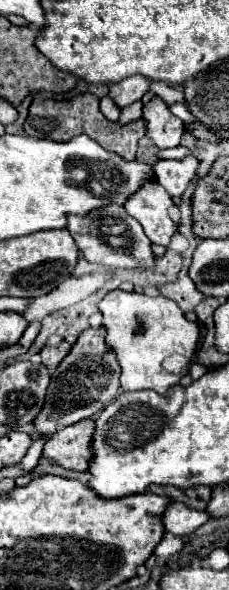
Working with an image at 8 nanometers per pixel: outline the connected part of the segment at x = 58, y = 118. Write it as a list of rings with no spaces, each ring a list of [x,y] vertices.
[[[78,94],[70,100],[50,100],[50,98],[42,100],[42,98],[36,98],[30,106],[30,114],[26,118],[24,132],[28,136],[48,138],[48,140],[54,140],[54,142],[68,142],[74,136],[86,134],[92,140],[96,140],[102,148],[106,148],[108,152],[114,152],[114,154],[122,156],[124,160],[134,160],[138,140],[144,136],[144,124],[140,120],[136,120],[128,126],[120,126],[118,122],[110,122],[102,116],[102,112],[98,108],[98,98],[94,94]]]

